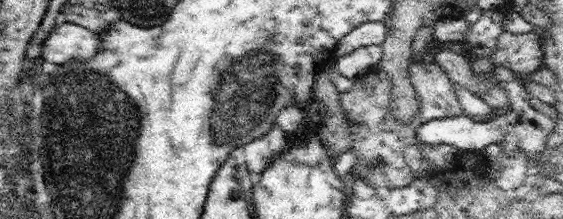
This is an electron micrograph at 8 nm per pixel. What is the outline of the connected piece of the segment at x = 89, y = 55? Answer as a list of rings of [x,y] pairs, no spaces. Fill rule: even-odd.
[[[61,20],[49,33],[41,50],[43,60],[63,64],[91,60],[103,42],[90,28]]]

